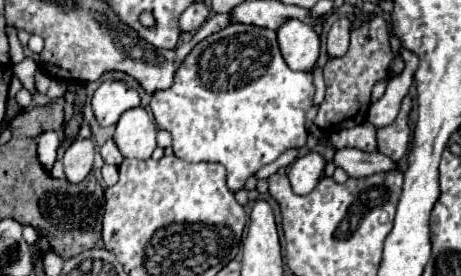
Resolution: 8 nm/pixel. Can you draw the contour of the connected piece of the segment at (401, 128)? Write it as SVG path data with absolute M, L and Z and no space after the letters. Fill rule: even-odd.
M406 96L402 100L402 108L400 108L398 118L390 126L380 128L378 150L392 160L400 160L408 152L408 144L410 144L408 114L410 114L410 108L412 108L412 100L410 100L410 96Z

